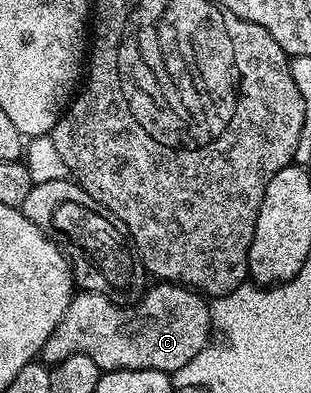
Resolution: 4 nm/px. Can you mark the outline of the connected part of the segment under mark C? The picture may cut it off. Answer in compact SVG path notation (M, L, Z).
M157 281L154 287L142 297L141 303L134 307L120 307L120 302L114 301L110 296L100 295L95 291L78 290L67 305L67 313L55 325L55 333L47 337L39 356L40 362L52 365L63 361L67 357L86 355L101 367L102 372L107 371L138 371L151 369L172 373L183 369L191 357L195 357L204 347L209 346L213 329L213 312L206 296L192 287L183 287L180 283L167 283Z

